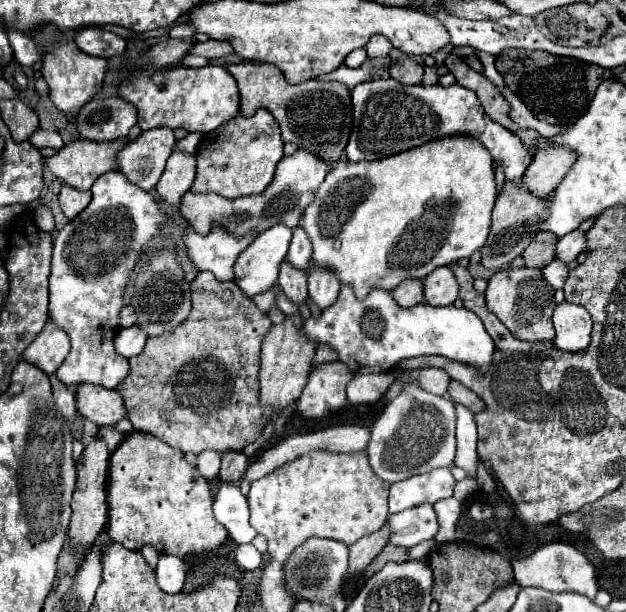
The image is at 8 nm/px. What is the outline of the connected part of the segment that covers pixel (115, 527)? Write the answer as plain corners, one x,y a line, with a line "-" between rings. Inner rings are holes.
132,432
110,456
108,536
128,550
150,544
160,554
186,558
214,552
228,538
228,532
212,514
208,480
184,458
184,452
150,434

